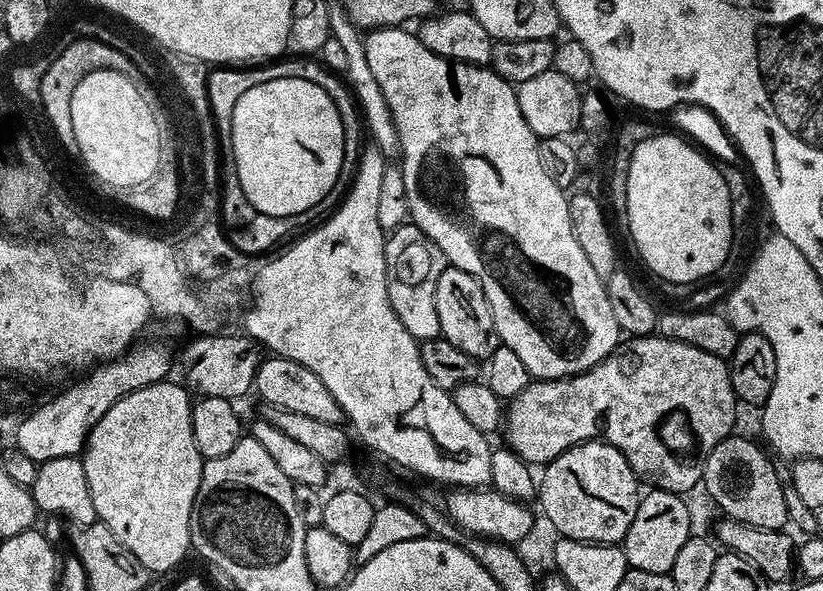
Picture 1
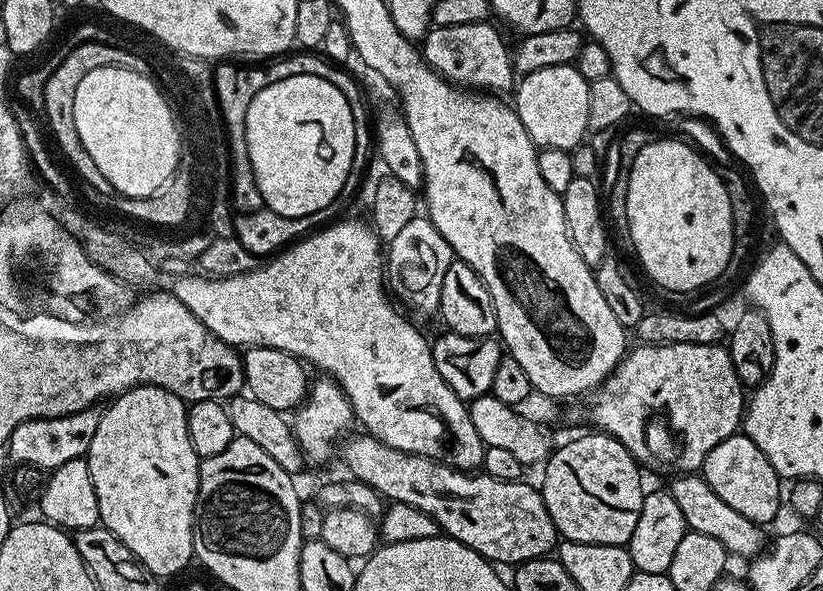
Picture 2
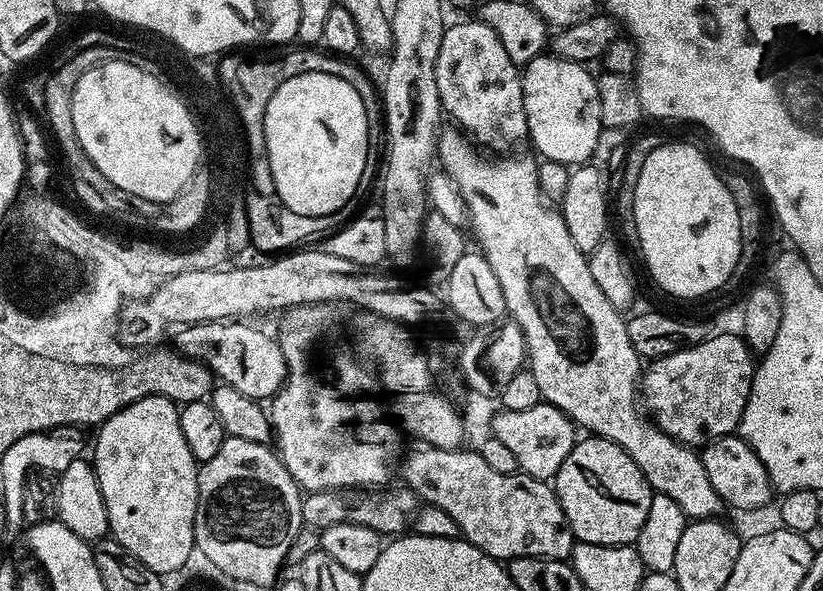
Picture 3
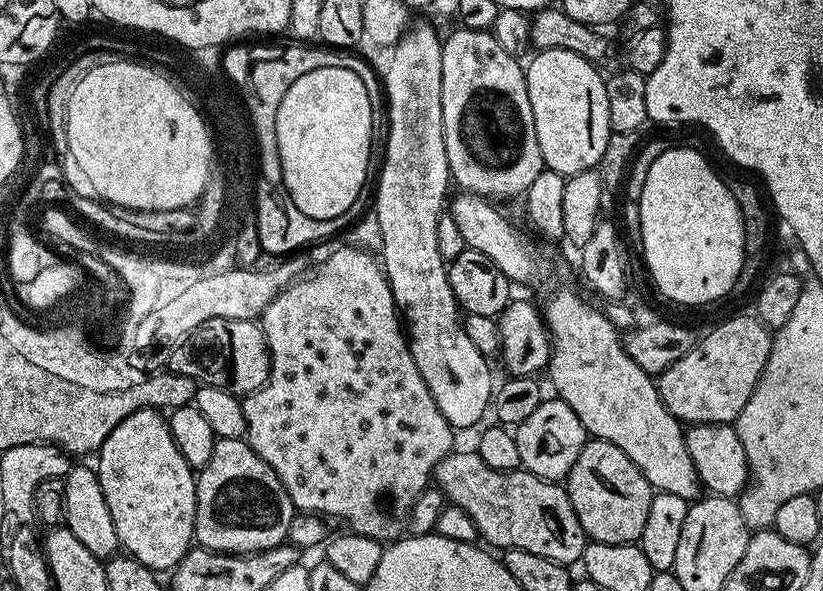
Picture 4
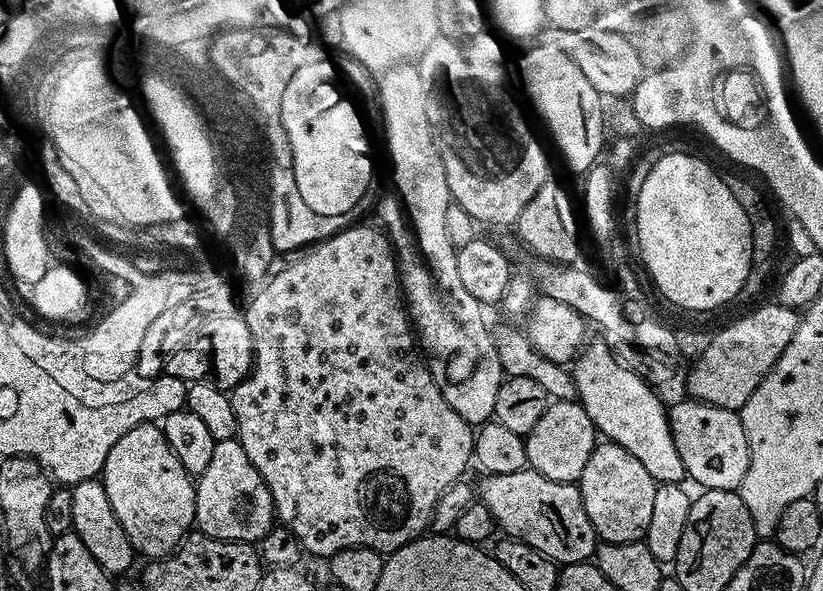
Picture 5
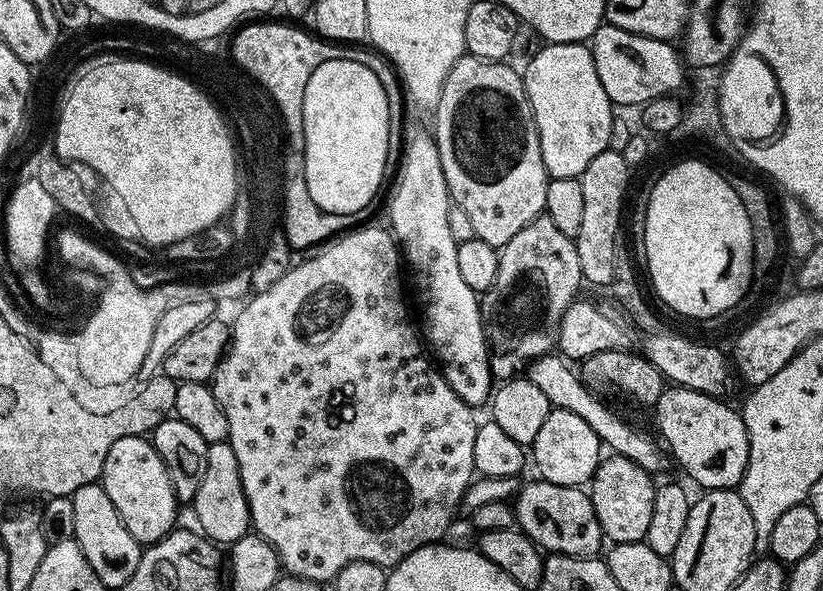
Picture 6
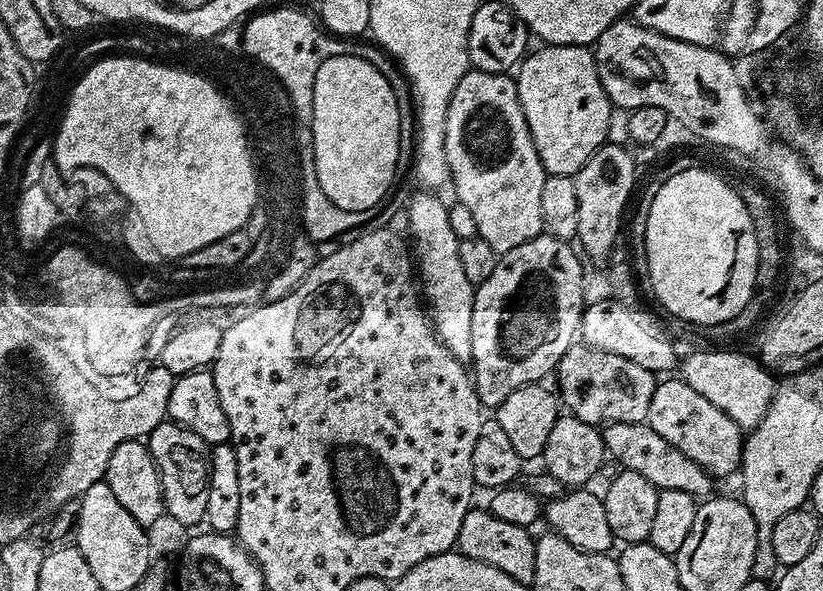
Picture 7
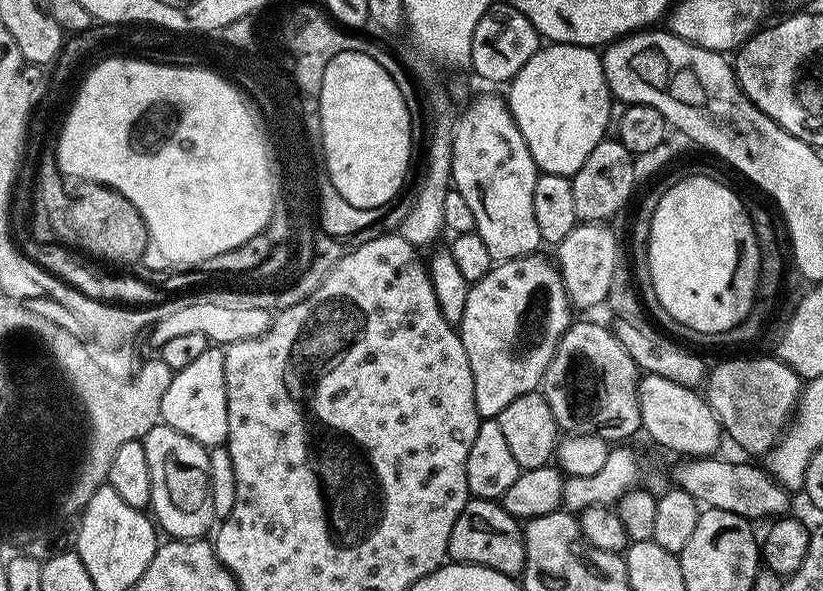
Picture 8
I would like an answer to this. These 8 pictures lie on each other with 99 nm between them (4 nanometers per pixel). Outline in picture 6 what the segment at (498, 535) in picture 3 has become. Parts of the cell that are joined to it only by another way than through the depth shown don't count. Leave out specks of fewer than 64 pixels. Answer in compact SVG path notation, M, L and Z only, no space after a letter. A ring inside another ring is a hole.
M541 478L528 480L514 499L514 511L520 531L545 553L592 558L599 553L596 551L600 543L605 543L606 537L600 528L598 514L594 514L591 495L583 487L555 485Z

